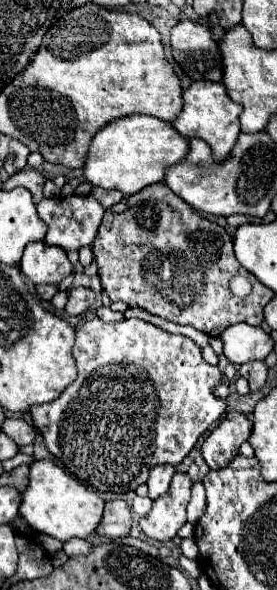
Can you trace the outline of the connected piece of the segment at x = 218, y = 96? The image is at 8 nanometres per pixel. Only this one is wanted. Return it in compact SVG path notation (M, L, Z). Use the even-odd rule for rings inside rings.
M198 80L198 82L192 82L192 86L184 92L182 114L172 122L172 126L186 138L206 140L212 148L214 160L224 162L230 156L240 136L240 122L238 122L240 112L242 112L242 106L230 100L224 84L210 82L210 80Z

